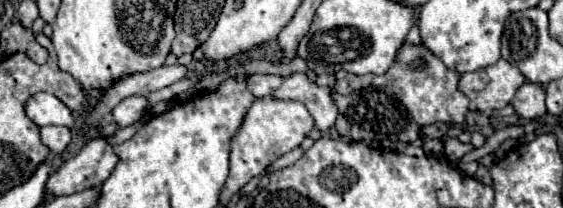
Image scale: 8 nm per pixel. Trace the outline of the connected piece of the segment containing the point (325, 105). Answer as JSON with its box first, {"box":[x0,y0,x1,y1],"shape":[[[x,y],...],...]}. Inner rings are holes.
{"box":[270,75,336,131],"shape":[[[290,75],[282,81],[282,85],[270,93],[270,97],[280,99],[280,101],[300,101],[308,107],[308,111],[312,113],[316,127],[320,131],[326,131],[334,125],[336,121],[336,107],[332,101],[332,95],[326,87],[318,87],[316,83],[312,83],[306,75]]]}

